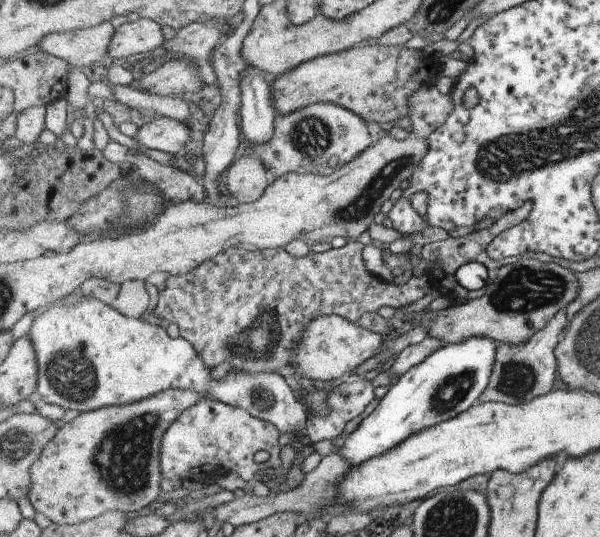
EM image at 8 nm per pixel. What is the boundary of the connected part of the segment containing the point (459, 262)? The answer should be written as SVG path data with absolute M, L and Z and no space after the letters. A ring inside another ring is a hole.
M528 203L520 209L507 213L505 216L502 216L500 220L495 220L488 228L484 228L483 230L470 232L462 237L449 237L439 242L430 242L424 245L422 247L421 257L431 266L431 270L426 277L428 281L430 281L432 287L436 288L443 296L450 300L456 301L457 299L462 299L464 302L469 302L480 299L487 292L488 287L484 286L479 290L465 289L458 283L456 271L458 271L464 263L477 261L486 267L488 271L488 282L492 283L498 277L499 269L507 266L510 261L494 261L494 259L488 257L488 253L486 253L488 245L496 239L496 235L500 235L500 233L504 233L506 229L510 229L510 227L514 227L514 225L526 221L530 215L531 207L532 204Z

